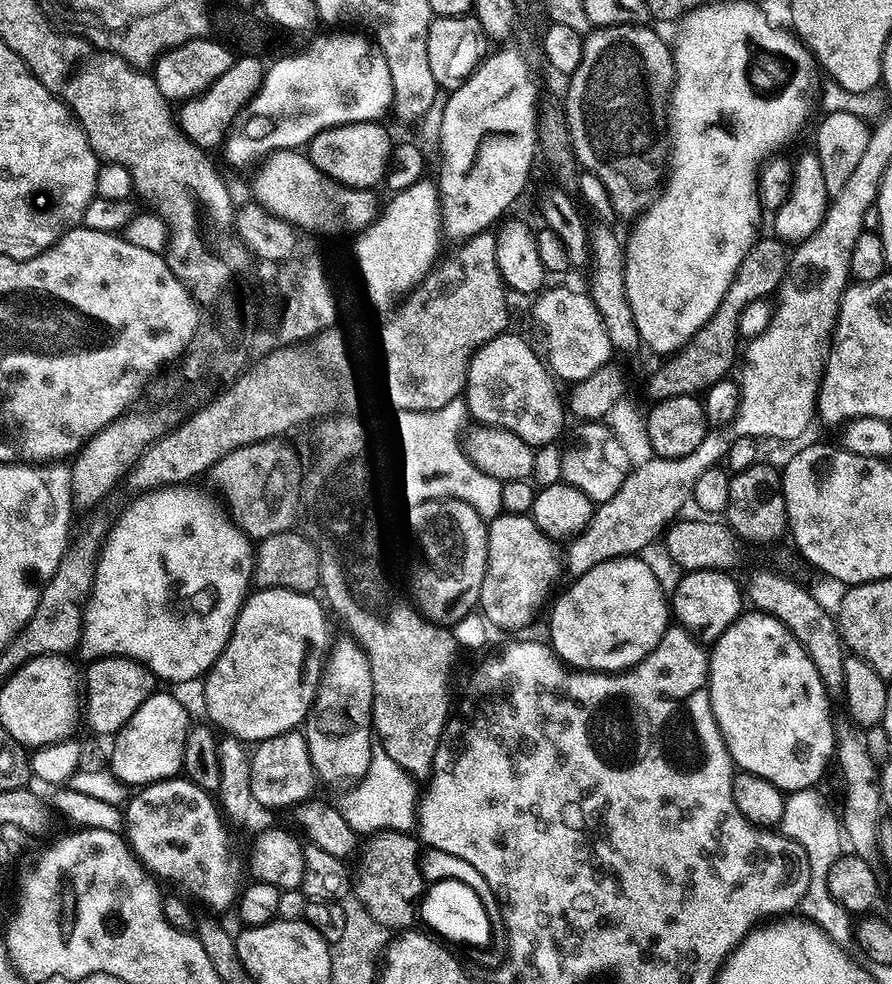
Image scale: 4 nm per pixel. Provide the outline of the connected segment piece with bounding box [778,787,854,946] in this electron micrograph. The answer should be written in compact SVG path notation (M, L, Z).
M815 787L803 788L789 793L784 799L782 818L778 828L781 835L797 841L806 850L807 861L810 862L810 883L806 886L806 894L800 899L803 915L818 925L835 944L847 945L854 936L854 922L850 914L834 898L829 890L830 867L842 855L844 839L839 817L828 806L825 796Z

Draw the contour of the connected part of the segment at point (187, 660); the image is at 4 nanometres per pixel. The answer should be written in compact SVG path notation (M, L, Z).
M185 483L141 491L137 495L140 497L130 501L125 506L124 513L113 522L108 537L103 537L100 554L96 558L96 573L92 579L92 591L82 604L78 652L85 656L85 661L98 660L102 656L128 656L139 664L146 665L157 681L173 680L176 684L184 684L187 680L197 679L196 681L199 681L222 654L232 633L236 615L244 605L250 592L250 585L253 583L254 548L248 537L232 523L229 513L219 503L216 505L202 489L192 487L196 486L189 486Z

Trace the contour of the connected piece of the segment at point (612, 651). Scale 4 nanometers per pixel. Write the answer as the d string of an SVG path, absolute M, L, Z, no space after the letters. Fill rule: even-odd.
M639 555L635 556L619 556L613 560L607 560L605 564L595 564L589 572L579 573L576 581L573 582L572 588L568 588L564 592L564 596L557 595L554 603L551 605L552 617L548 620L548 636L547 639L554 645L554 651L561 660L569 667L577 670L603 670L605 672L619 672L625 668L633 668L637 660L644 657L644 653L650 651L653 644L660 641L660 635L670 626L670 600L667 595L660 596L660 584L656 580L652 580L652 568L648 564L640 561Z

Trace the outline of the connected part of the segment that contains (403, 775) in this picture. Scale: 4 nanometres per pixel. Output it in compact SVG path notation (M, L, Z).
M383 750L373 751L369 768L363 776L351 785L352 789L338 801L339 812L357 834L375 834L378 832L411 833L416 820L418 802L417 781L408 775L408 771Z

